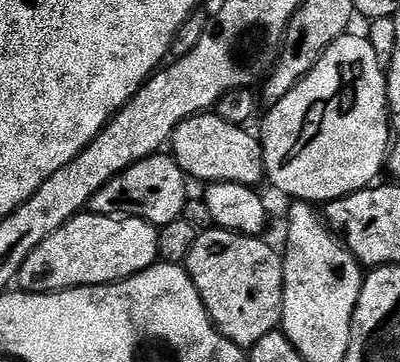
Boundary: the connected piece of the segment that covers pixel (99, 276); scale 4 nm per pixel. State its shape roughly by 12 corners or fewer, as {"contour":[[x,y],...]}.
{"contour":[[81,213],[26,261],[18,287],[101,287],[159,259],[145,219]]}

